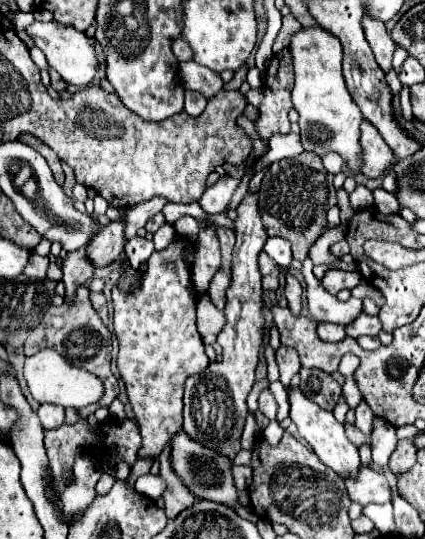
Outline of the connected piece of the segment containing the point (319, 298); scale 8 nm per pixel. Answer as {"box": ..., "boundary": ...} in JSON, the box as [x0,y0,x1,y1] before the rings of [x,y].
{"box":[303,259,361,325],"boundary":[[[309,259],[303,261],[303,277],[307,283],[307,309],[315,321],[331,321],[349,325],[361,313],[361,299],[351,297],[349,301],[341,303],[331,293],[323,291],[321,279],[313,275],[313,263]]]}

